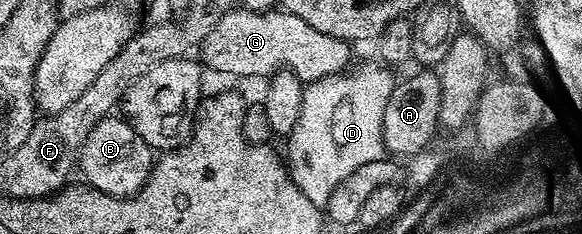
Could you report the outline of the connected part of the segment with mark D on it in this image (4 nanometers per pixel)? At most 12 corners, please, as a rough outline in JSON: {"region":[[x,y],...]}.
{"region":[[376,66],[303,87],[286,165],[327,203],[386,157],[394,78]]}

